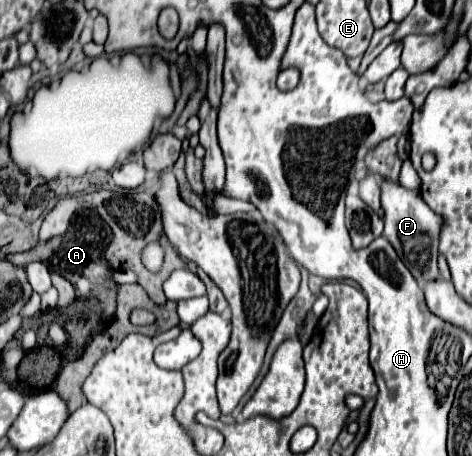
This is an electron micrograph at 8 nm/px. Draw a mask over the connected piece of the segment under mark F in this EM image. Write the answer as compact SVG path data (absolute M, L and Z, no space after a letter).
M382 178L380 188L382 188L380 202L384 210L384 236L388 238L388 242L400 254L402 262L414 274L418 284L440 278L436 258L438 258L438 244L440 244L444 218L440 218L440 214L430 210L430 206L420 198L420 192L416 190L408 190L398 182L392 182L390 178Z

